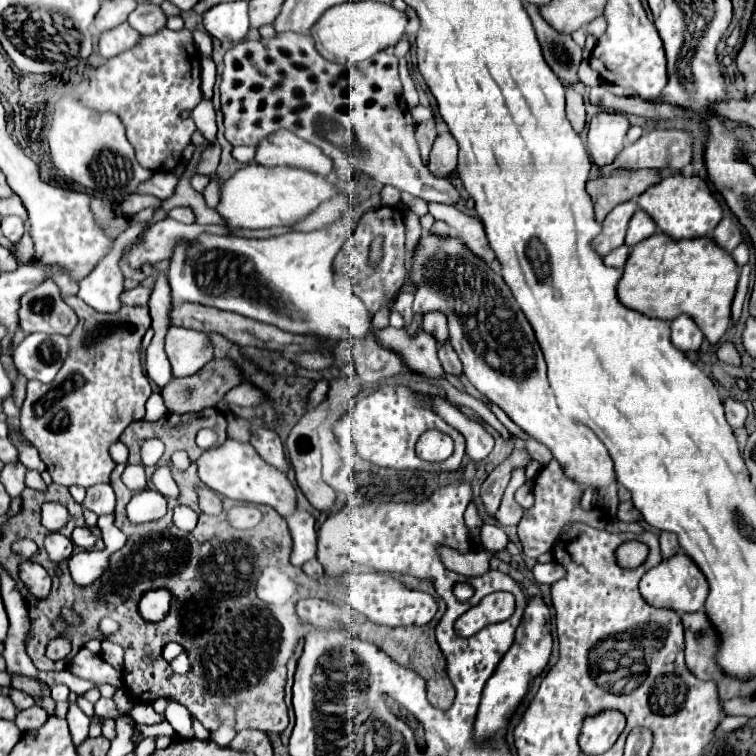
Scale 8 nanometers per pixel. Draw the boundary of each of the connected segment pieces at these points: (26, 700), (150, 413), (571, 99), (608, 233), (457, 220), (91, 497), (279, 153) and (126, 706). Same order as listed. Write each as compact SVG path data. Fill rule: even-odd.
M12 690L12 692L10 692L10 698L12 698L12 702L14 702L14 706L16 706L18 710L26 710L26 708L32 708L32 706L36 704L28 694L24 694L24 692L20 692L20 690Z
M152 394L148 398L148 402L146 402L146 420L154 422L154 420L160 420L162 416L166 416L166 414L168 414L168 410L166 410L166 406L162 402L162 396L160 394Z
M566 86L566 114L572 126L580 132L586 124L586 112L584 112L582 94L574 86Z
M630 200L630 202L624 202L620 206L616 206L606 216L606 220L602 222L604 228L594 240L594 248L598 250L598 254L606 256L610 250L624 244L624 234L628 232L628 222L630 222L630 218L636 210L638 210L638 204Z
M428 202L428 210L430 210L430 214L436 220L444 220L446 224L450 224L452 230L454 230L454 234L456 234L456 238L472 254L476 254L486 264L490 264L494 260L494 252L490 250L486 234L484 234L484 226L482 226L482 222L476 216L460 212L454 206L436 204L436 202Z
M96 484L96 486L88 488L82 506L96 512L98 516L112 514L114 512L114 490L112 490L112 486L110 484Z
M278 130L276 134L268 134L268 138L260 140L256 146L254 160L262 166L296 166L306 168L316 174L332 176L332 160L312 146L310 142L298 138L288 130Z
M118 688L118 692L114 694L114 698L112 698L112 700L118 704L118 708L120 708L126 716L130 716L130 710L132 710L134 702L130 700L130 696L126 694L126 690L124 690L124 688Z

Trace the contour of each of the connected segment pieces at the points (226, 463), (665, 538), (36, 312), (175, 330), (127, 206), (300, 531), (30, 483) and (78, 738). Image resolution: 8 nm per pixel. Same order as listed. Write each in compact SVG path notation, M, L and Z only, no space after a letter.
M230 438L226 440L226 444L206 450L198 460L198 474L202 482L214 492L220 492L238 502L268 504L284 518L292 512L292 506L296 504L296 490L286 478L286 474L278 472L268 462L264 462L250 442L238 442Z
M660 532L660 550L662 550L662 558L670 558L678 552L680 544L678 544L678 536L672 532Z
M44 280L34 290L20 298L20 328L24 334L44 332L68 336L78 318L74 310L62 300L60 288L52 280Z
M170 326L166 332L166 354L172 364L172 374L184 378L196 374L212 360L212 344L204 332Z
M130 194L130 196L122 202L122 210L124 210L126 214L136 214L136 212L140 212L142 208L148 208L148 206L158 208L158 206L160 206L160 200L154 198L154 196L138 196L138 194Z
M296 506L286 522L294 540L290 564L300 568L306 560L312 560L316 556L316 518L308 510Z
M36 470L26 472L26 486L34 488L34 490L46 490L46 484L44 484L40 472L36 472Z
M76 702L70 704L70 710L68 710L68 726L70 726L70 734L72 734L72 740L74 740L74 746L78 748L80 742L84 742L84 738L88 738L88 728L90 728L90 718L76 706Z

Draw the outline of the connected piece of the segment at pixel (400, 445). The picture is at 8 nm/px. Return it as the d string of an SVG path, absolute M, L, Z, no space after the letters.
M382 386L374 394L364 396L362 400L356 402L356 406L350 412L346 412L334 424L336 432L342 426L342 422L346 422L348 428L350 428L350 436L352 436L352 440L356 444L358 456L362 460L374 464L374 466L394 468L394 470L424 470L424 462L416 456L414 446L416 446L416 440L420 438L420 434L430 430L430 428L446 432L456 442L454 454L446 462L438 464L436 472L456 470L460 466L460 462L462 462L462 452L464 452L464 438L462 438L462 434L456 432L452 426L448 426L442 418L438 418L430 410L422 410L422 408L414 406L414 402L410 398L410 390L406 386Z

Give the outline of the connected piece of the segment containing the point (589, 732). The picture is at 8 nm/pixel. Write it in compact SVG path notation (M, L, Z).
M606 710L598 716L586 718L580 732L580 748L586 754L604 754L608 748L612 748L624 726L626 718L618 710Z

